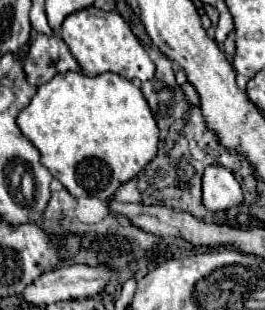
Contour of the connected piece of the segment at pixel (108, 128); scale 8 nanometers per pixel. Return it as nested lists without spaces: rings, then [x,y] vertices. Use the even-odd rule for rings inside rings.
[[[69,71],[69,73],[59,73],[59,75],[55,75],[49,83],[37,87],[37,91],[35,91],[35,95],[31,97],[29,105],[19,113],[17,125],[19,125],[19,129],[23,131],[23,135],[25,135],[27,139],[31,139],[31,143],[39,149],[39,153],[41,153],[41,163],[49,169],[49,173],[51,173],[55,179],[59,179],[59,181],[63,183],[63,187],[65,187],[73,197],[83,197],[83,195],[87,195],[87,197],[97,197],[97,199],[101,199],[101,201],[113,199],[115,193],[117,193],[117,189],[119,189],[123,183],[127,183],[127,181],[131,181],[133,177],[137,177],[137,175],[145,169],[145,165],[155,159],[157,147],[159,147],[159,129],[157,129],[157,123],[155,123],[155,117],[153,117],[151,109],[147,107],[147,99],[143,97],[143,93],[141,93],[139,87],[135,87],[129,79],[123,79],[123,77],[115,75],[115,73],[101,73],[101,75],[97,75],[97,77],[83,77],[83,73],[71,73],[71,71]]]

